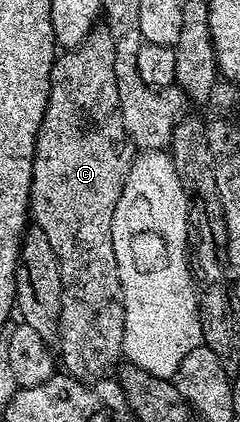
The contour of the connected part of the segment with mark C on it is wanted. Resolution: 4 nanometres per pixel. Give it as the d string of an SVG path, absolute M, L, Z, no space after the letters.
M94 28L79 45L58 53L53 59L49 99L37 133L33 157L29 213L35 225L43 228L55 252L55 260L59 260L63 296L59 362L65 365L62 366L64 373L82 380L104 379L108 375L105 373L114 369L117 357L120 359L123 354L121 345L125 309L111 240L111 220L115 216L115 204L119 204L119 196L135 154L121 119L119 88L115 80L115 60L118 56L115 40L107 28Z

